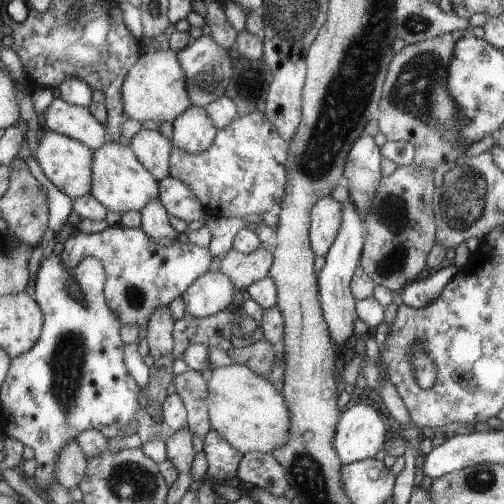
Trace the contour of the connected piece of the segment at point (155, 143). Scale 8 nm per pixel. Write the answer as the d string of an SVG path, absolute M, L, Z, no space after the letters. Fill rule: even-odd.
M140 130L138 135L132 138L131 146L136 157L157 182L169 176L169 159L173 146L159 131Z

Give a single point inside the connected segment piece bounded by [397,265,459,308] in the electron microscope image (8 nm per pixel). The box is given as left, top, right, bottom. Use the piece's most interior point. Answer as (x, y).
(417, 294)

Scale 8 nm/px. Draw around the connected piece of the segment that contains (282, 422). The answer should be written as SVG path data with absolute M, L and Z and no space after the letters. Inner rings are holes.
M247 366L215 368L207 381L207 410L211 429L218 432L240 453L272 453L288 440L291 412L283 394L268 382L266 376L252 372Z

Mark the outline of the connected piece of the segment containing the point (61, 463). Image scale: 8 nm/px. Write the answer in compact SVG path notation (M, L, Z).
M74 438L60 452L60 460L56 464L56 478L60 484L68 489L80 487L86 478L88 466L88 454L84 452L78 438Z

